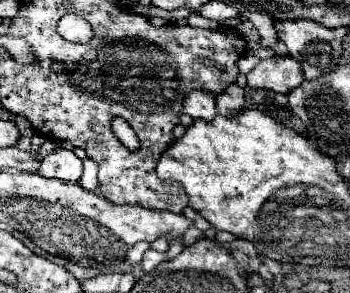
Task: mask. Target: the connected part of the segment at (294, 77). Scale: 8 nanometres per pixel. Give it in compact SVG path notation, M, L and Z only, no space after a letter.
M292 57L264 59L248 73L250 89L268 89L276 93L290 93L294 87L302 85L302 81L302 67Z

